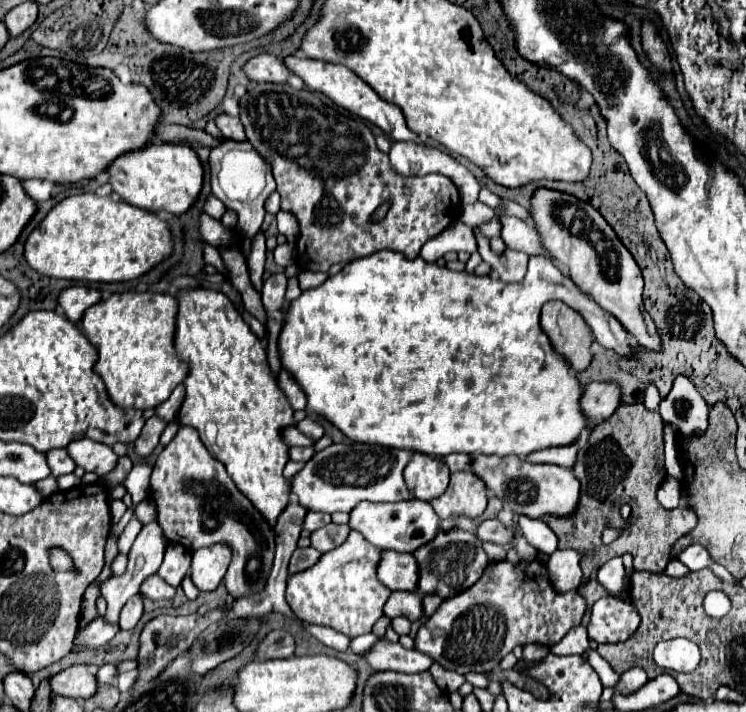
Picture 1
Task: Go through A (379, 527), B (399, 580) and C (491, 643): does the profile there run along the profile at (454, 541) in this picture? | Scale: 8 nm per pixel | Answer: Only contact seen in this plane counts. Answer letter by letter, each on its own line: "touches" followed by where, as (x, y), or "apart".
A: touches (425, 543)
B: touches (417, 570)
C: touches (469, 587)

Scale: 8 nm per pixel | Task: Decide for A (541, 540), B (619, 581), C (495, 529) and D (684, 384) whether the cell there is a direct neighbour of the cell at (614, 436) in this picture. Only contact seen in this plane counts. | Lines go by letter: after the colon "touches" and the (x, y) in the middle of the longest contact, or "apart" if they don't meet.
A: touches (552, 531)
B: touches (598, 566)
C: apart
D: touches (661, 417)

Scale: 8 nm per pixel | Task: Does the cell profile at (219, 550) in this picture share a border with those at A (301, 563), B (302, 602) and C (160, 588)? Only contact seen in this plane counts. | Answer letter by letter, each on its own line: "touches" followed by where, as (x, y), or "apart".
A: apart
B: apart
C: apart

